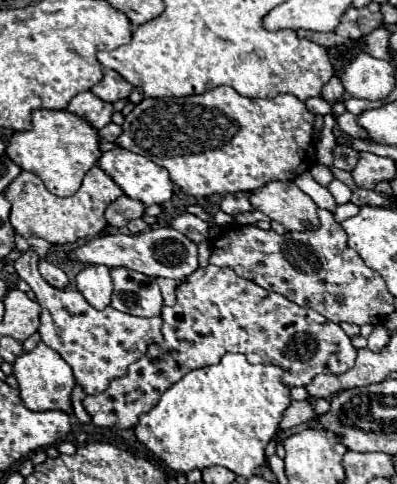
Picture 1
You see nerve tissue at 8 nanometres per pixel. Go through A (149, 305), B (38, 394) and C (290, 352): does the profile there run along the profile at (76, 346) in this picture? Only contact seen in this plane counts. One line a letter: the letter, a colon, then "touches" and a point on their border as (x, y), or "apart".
A: touches (131, 314)
B: touches (62, 358)
C: touches (134, 361)

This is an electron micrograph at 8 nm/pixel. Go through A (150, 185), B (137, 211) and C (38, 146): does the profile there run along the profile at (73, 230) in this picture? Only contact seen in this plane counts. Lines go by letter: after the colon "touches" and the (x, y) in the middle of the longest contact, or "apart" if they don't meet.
A: touches (111, 178)
B: touches (108, 206)
C: touches (53, 192)

